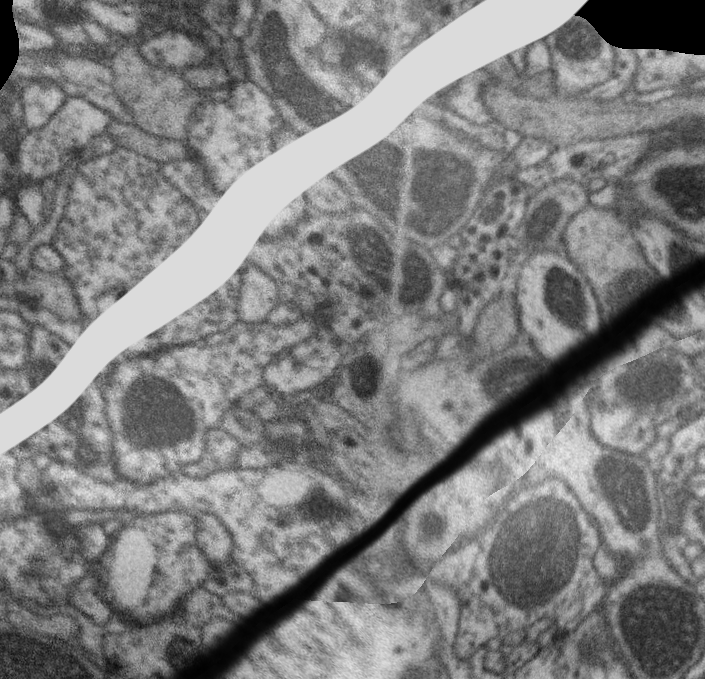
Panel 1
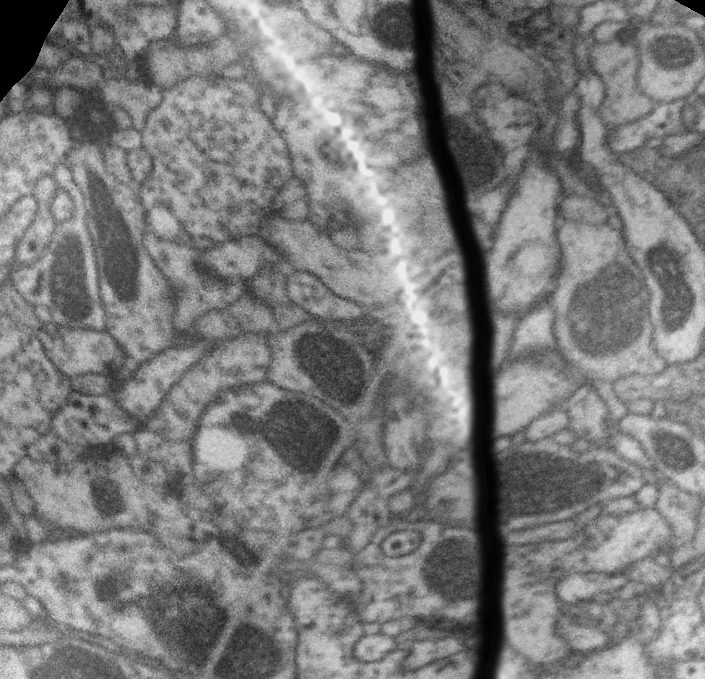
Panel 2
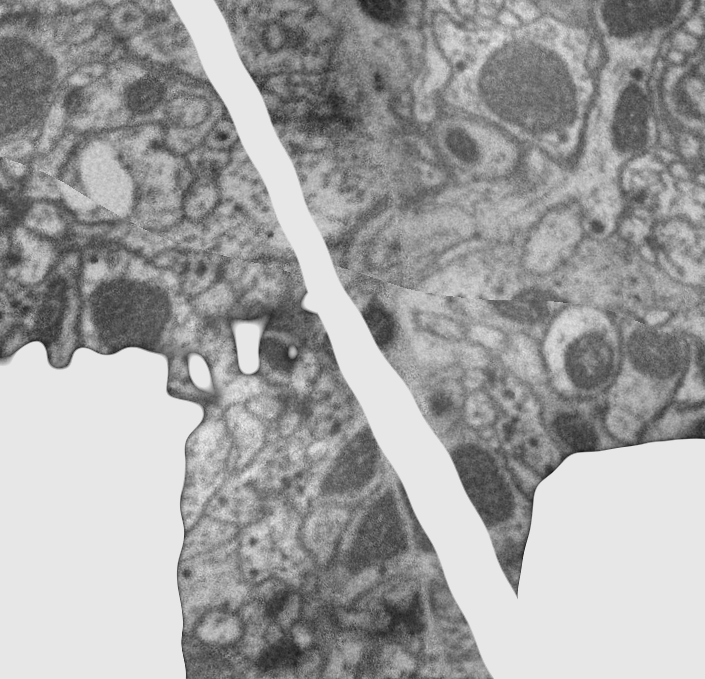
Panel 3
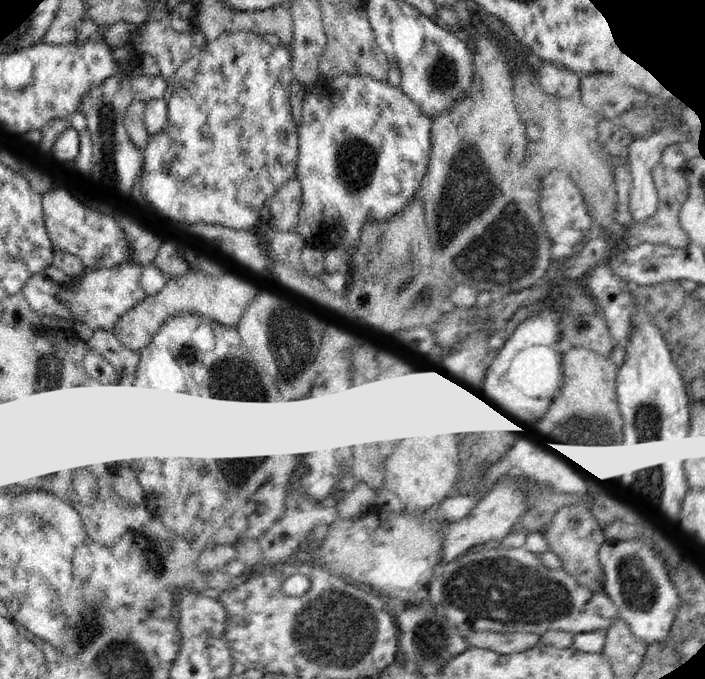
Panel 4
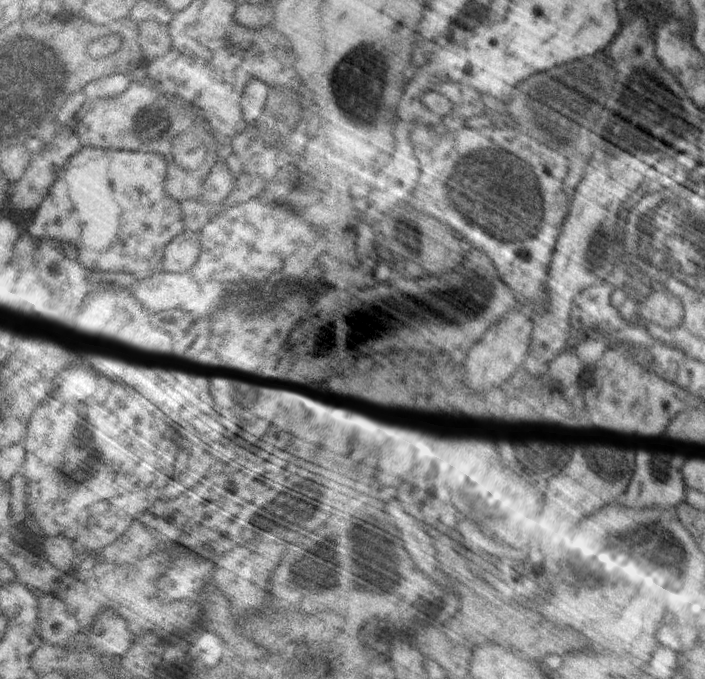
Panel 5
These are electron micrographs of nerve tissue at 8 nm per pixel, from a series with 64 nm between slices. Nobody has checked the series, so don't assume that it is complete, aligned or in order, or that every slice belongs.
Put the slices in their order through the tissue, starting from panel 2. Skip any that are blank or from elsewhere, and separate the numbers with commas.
2, 4, 1, 3, 5

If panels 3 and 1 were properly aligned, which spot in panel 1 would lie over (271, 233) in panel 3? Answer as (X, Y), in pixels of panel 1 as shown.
(275, 495)

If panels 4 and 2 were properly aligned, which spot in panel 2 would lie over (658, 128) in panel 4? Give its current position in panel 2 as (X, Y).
(584, 12)

